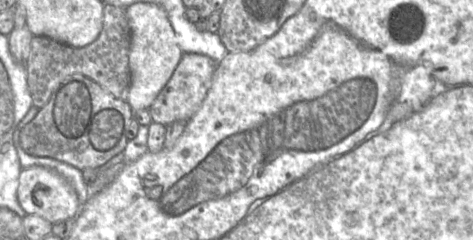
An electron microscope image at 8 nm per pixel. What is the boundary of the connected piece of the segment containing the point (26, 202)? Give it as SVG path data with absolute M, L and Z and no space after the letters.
M40 166L21 170L17 200L26 214L40 216L51 224L75 219L81 209L77 194L68 181L53 170Z

